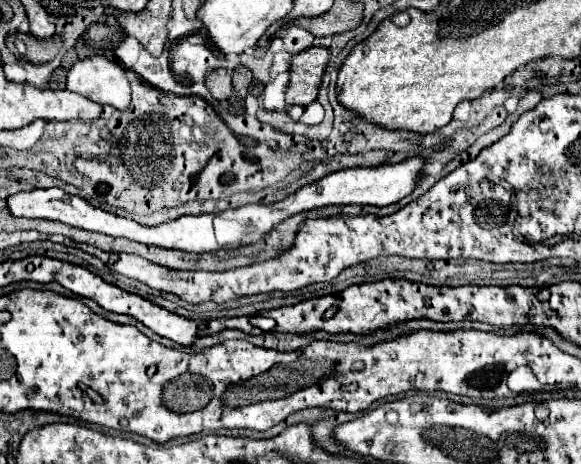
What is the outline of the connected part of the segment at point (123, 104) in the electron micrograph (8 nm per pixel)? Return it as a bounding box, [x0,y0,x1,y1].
[66,55,130,111]

